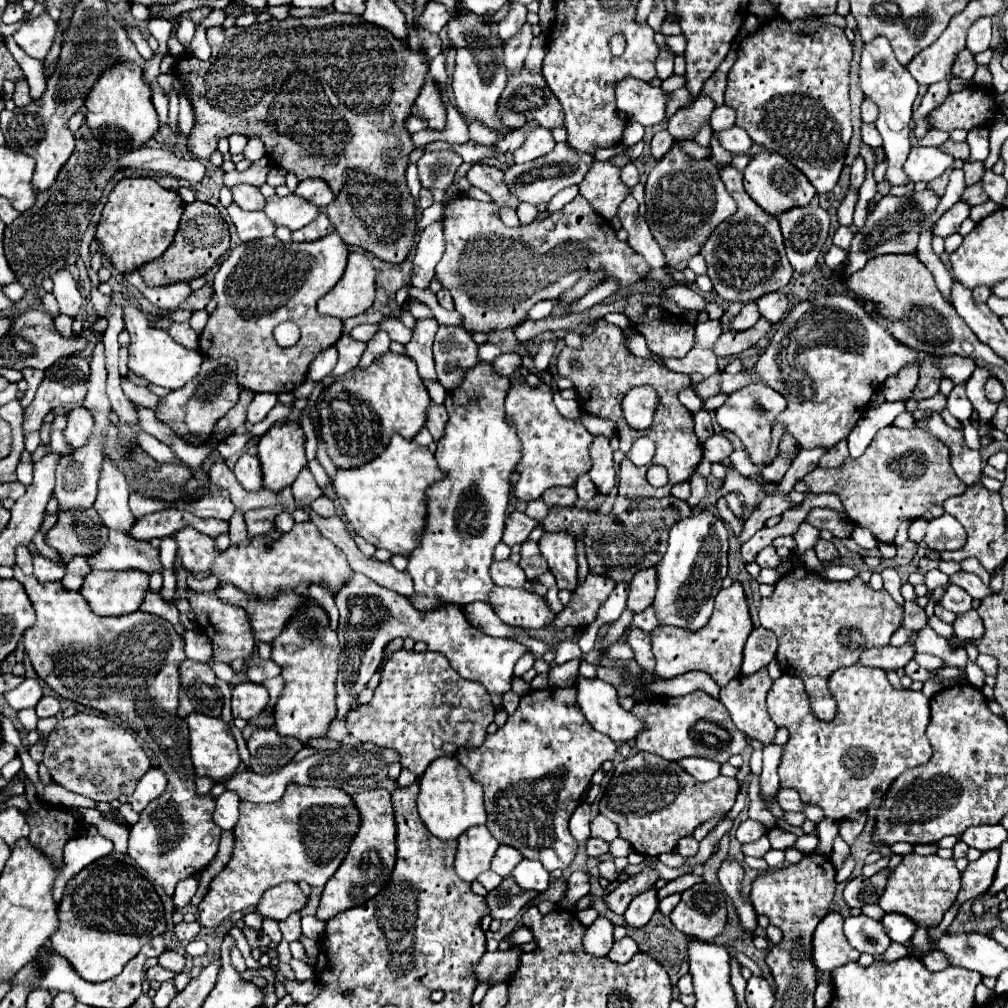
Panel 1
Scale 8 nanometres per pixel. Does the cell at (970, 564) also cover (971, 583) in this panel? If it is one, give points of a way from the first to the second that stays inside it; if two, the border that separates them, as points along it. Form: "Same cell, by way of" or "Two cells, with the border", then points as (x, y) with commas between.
Two cells, with the border (961, 569), (964, 572), (976, 574), (976, 576), (979, 576), (982, 579), (982, 582), (985, 585), (989, 585)

